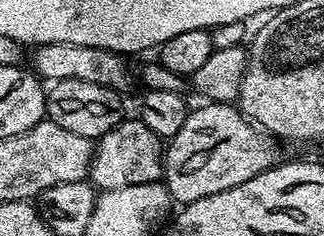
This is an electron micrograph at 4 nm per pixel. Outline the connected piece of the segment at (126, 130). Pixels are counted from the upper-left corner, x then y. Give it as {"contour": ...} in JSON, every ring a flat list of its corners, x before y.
{"contour":[[125,119,95,142,90,180,100,191,159,181,164,175,164,150,161,137,154,135,146,123]]}

